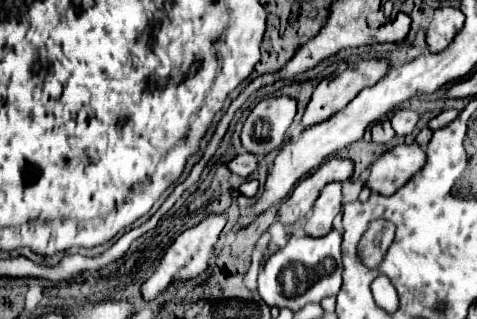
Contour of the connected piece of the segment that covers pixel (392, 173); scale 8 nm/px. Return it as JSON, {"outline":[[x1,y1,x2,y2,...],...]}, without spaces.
{"outline":[[401,144,383,152,371,166,365,186,377,194,395,194,421,166,425,164,425,152,419,144]]}

